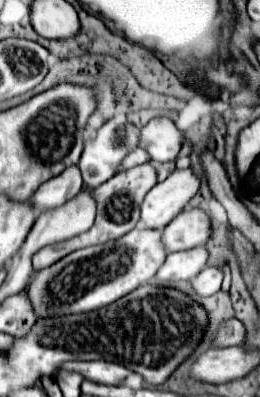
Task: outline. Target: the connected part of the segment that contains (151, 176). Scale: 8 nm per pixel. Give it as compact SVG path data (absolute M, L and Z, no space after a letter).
M142 164L142 166L134 166L134 168L126 170L126 172L120 172L114 178L106 180L104 184L92 188L92 196L96 200L96 220L94 220L94 226L88 232L80 234L80 236L74 236L74 238L64 240L60 244L44 246L40 252L36 252L36 256L32 260L34 262L34 270L48 268L56 260L64 258L66 254L70 254L70 252L74 252L78 248L86 248L86 246L94 246L94 244L104 244L108 240L116 240L116 238L128 234L136 226L136 222L140 218L140 208L138 206L140 206L142 198L146 196L148 188L152 188L154 184L156 184L156 170L150 164Z

